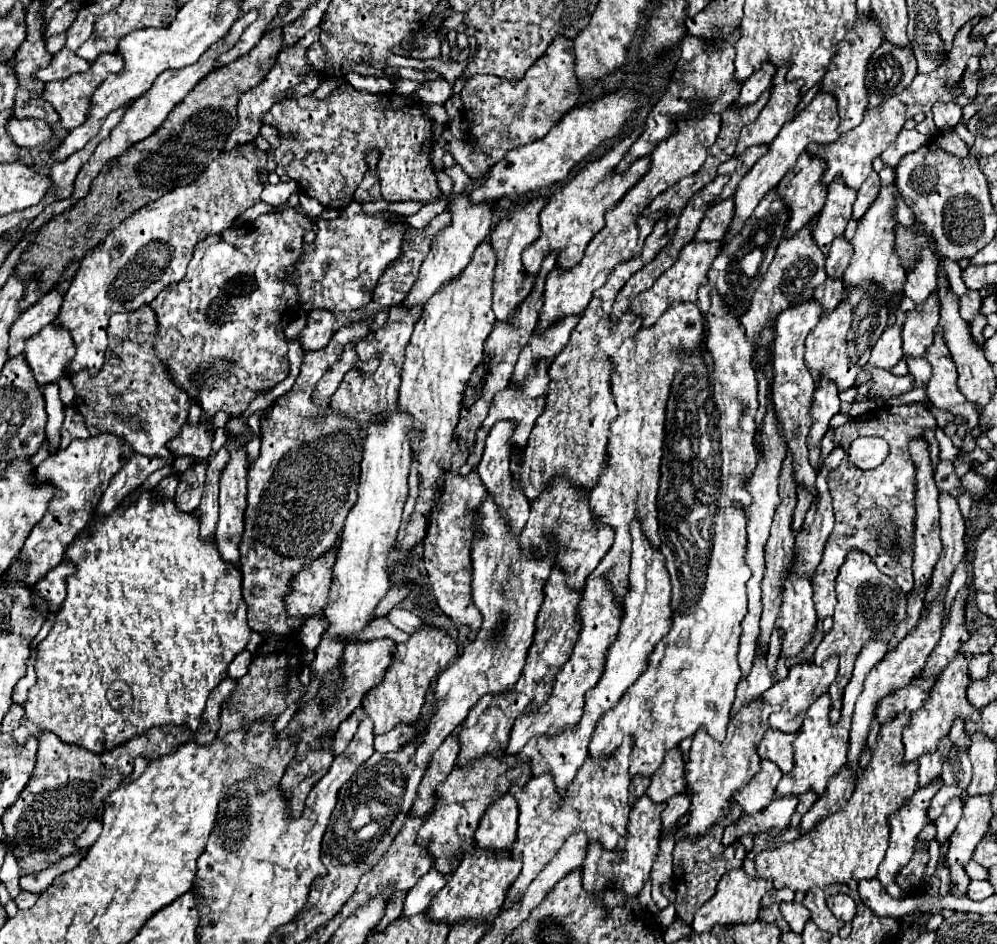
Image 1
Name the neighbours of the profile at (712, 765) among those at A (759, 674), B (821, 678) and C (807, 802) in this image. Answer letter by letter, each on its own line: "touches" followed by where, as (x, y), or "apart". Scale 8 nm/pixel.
A: touches (745, 705)
B: touches (765, 702)
C: apart

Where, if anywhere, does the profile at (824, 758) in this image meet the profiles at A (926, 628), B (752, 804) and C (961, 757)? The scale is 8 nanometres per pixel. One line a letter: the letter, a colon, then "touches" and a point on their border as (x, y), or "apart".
A: touches (854, 706)
B: touches (778, 782)
C: apart

